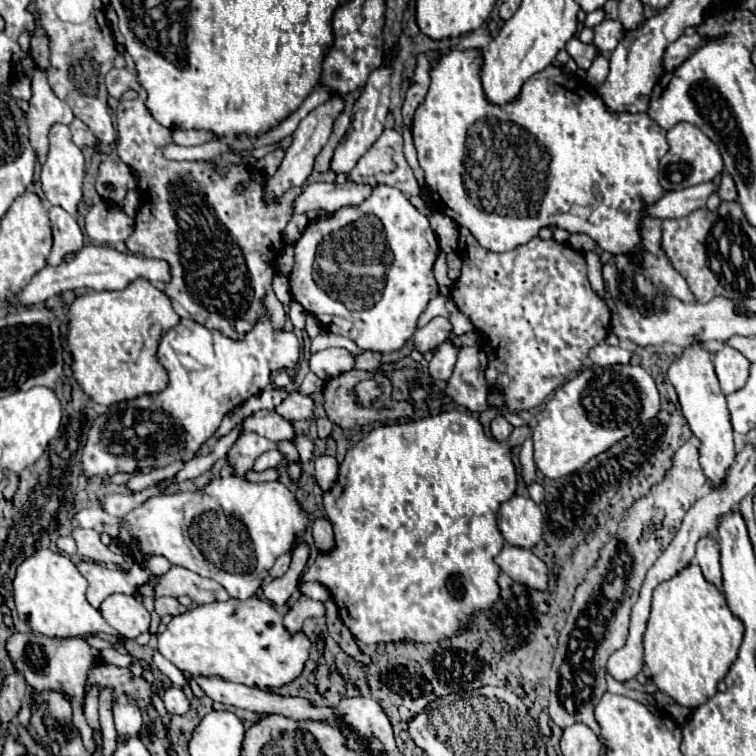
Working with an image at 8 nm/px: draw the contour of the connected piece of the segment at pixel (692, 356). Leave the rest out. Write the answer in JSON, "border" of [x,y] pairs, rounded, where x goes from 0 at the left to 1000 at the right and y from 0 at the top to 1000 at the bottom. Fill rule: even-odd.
{"border":[[[917,454],[903,462],[903,467],[885,483],[885,504],[890,507],[898,533],[903,541],[903,549],[919,573],[919,578],[927,583],[927,615],[940,636],[940,642],[951,642],[964,620],[964,615],[972,607],[972,591],[970,591],[970,565],[967,552],[962,541],[959,522],[951,515],[951,504],[943,488],[943,480],[938,475],[938,464],[930,459],[930,454]]]}

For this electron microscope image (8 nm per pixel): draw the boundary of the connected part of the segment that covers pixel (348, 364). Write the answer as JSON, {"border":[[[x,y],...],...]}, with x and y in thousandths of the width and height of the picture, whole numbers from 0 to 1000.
{"border":[[[427,462],[409,475],[409,485],[417,496],[422,496],[425,501],[433,501],[433,499],[448,499],[451,493],[464,491],[467,478],[470,475],[456,462]]]}

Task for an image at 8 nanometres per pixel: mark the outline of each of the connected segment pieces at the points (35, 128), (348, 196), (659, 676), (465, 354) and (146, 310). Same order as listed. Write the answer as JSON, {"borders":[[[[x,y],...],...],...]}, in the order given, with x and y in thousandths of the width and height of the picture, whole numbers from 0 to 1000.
{"borders":[[[[46,91],[44,107],[41,107],[44,128],[38,131],[38,173],[41,173],[41,187],[46,194],[46,202],[52,213],[60,213],[62,205],[62,176],[70,163],[86,163],[91,165],[97,160],[97,149],[91,139],[86,139],[81,131],[73,128],[73,123],[65,118],[62,102],[57,91]]],[[[409,242],[396,263],[388,269],[390,282],[409,279],[433,279],[443,282],[459,271],[478,271],[493,253],[493,245],[472,242]]],[[[919,745],[903,753],[896,763],[874,771],[864,782],[861,816],[851,843],[853,882],[858,888],[861,901],[872,909],[872,914],[885,919],[893,930],[911,938],[922,938],[933,933],[948,917],[948,903],[959,898],[967,880],[975,874],[980,848],[983,848],[980,821],[970,816],[970,811],[959,798],[956,784],[933,769],[933,763],[927,761],[927,753]]],[[[610,459],[599,496],[591,504],[589,520],[607,536],[618,538],[623,546],[636,546],[647,538],[644,512],[642,512],[642,483],[644,472],[639,462]]],[[[176,372],[163,385],[126,385],[104,390],[91,411],[91,459],[97,470],[97,493],[112,520],[131,536],[149,536],[187,522],[200,522],[221,515],[224,496],[208,475],[208,459],[213,446],[237,427],[237,417],[229,409],[226,396],[202,380],[197,372]]]]}

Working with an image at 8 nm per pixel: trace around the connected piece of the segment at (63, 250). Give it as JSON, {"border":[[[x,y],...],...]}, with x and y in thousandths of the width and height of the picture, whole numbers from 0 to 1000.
{"border":[[[67,274],[65,290],[70,300],[70,329],[62,348],[75,353],[86,343],[86,337],[102,335],[110,329],[110,308],[102,292],[81,274]]]}

